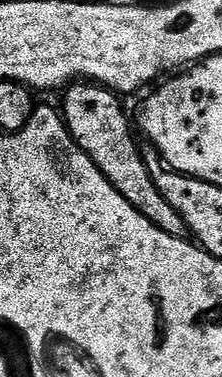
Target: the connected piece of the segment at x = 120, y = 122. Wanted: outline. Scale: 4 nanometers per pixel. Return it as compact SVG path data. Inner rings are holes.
M88 81L71 85L62 96L60 113L70 137L88 155L92 164L100 168L108 184L112 184L112 188L116 188L116 192L120 192L120 196L124 196L124 200L128 200L128 204L132 204L132 208L140 212L140 216L151 220L161 231L177 238L185 237L188 231L183 217L154 187L143 151L138 151L138 142L130 131L130 122L126 119L125 108L122 107L123 99L113 90Z

